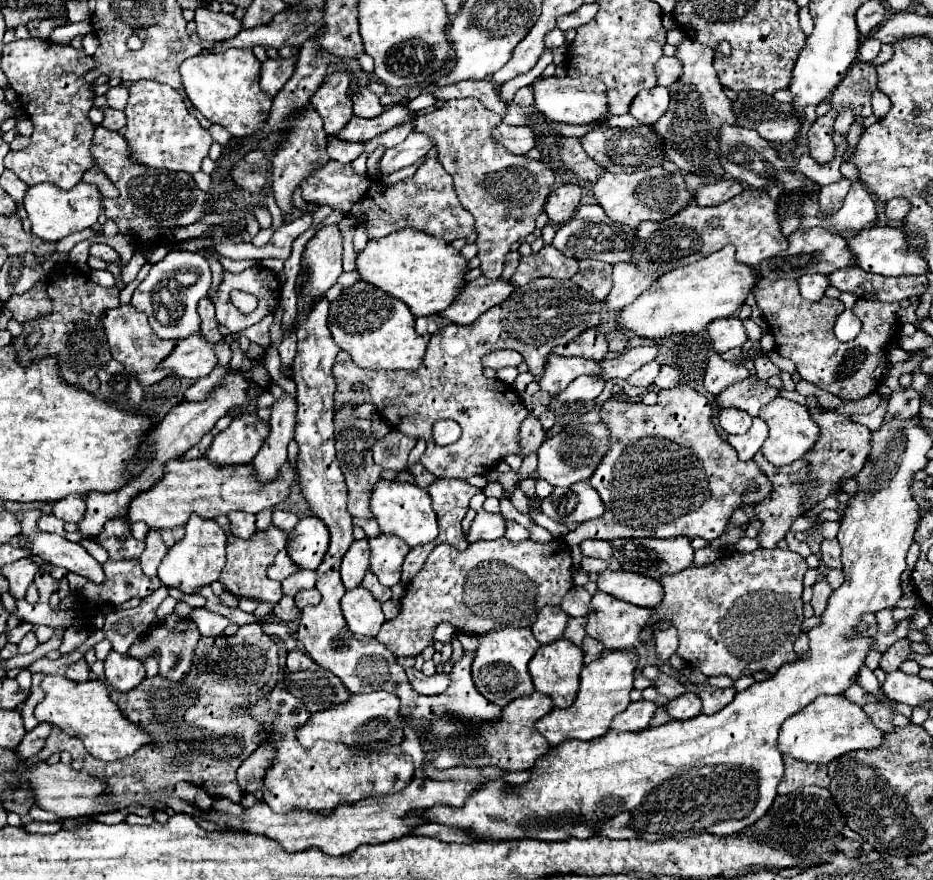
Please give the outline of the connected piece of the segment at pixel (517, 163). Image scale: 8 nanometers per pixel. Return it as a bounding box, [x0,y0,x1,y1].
[414,98,554,278]

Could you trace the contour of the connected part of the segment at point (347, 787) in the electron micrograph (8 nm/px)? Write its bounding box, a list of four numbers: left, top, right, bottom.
[250,686,414,814]

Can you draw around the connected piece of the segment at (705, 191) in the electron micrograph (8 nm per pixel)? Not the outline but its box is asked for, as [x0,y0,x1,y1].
[694,180,742,206]

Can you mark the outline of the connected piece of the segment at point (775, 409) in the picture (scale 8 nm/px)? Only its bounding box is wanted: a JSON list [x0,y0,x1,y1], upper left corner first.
[758,398,818,468]

